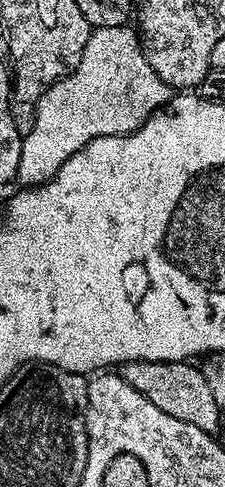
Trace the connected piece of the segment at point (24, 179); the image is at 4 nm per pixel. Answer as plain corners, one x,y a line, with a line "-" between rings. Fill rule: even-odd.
134,27
94,29
89,42
85,42
85,54
81,54
77,70
49,86
39,100
33,130
23,137
18,183
23,186
47,183
61,170
63,163
90,140
137,131
172,95
173,89
157,78
153,66
143,57

